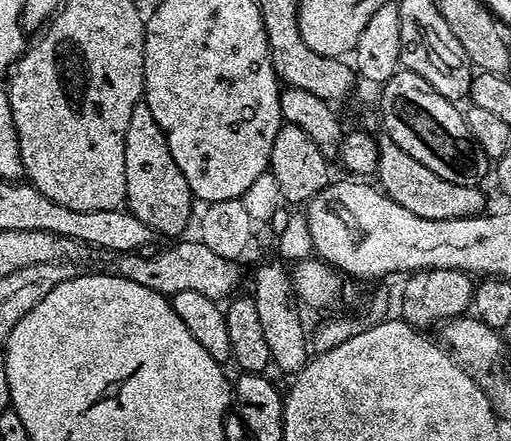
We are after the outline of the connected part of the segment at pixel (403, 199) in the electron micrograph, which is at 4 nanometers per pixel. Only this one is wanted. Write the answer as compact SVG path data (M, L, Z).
M384 134L378 140L379 156L375 163L375 175L380 175L379 187L398 206L410 210L410 214L418 214L418 218L427 220L453 220L467 216L479 216L485 211L484 188L477 186L458 186L458 182L446 182L434 174L434 170L426 170L422 162L410 158L406 150L392 143Z

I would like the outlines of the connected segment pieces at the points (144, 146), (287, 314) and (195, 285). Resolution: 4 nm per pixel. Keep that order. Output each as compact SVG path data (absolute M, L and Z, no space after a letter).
M136 104L134 114L130 114L130 126L126 126L127 211L161 237L179 237L187 226L193 205L192 191L182 170L178 170L178 162L174 162L174 154L170 154L162 126L154 122L154 114L150 114L148 104Z
M276 264L262 265L256 272L256 292L252 301L258 306L258 318L262 321L266 346L270 346L272 364L289 374L301 372L310 359L310 336L307 331L304 333L304 320L300 317L302 308L294 295L289 273L287 276Z
M181 239L176 243L178 244L173 248L168 248L157 256L142 256L143 253L140 252L121 253L114 258L113 271L169 298L182 290L198 290L198 294L206 294L206 298L220 302L237 291L235 288L240 284L240 264L237 261L227 260L214 253L202 242Z

